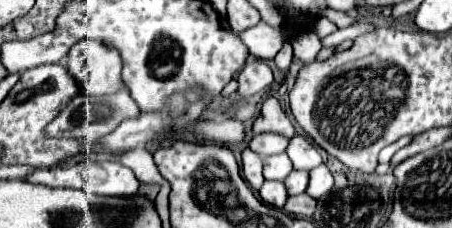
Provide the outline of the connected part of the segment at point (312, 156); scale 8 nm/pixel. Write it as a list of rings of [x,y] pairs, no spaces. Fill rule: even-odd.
[[[296,135],[294,139],[290,139],[286,153],[288,153],[294,169],[310,171],[310,169],[314,169],[314,167],[318,167],[322,163],[320,153],[302,135]]]

